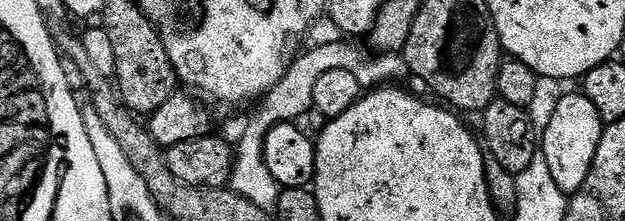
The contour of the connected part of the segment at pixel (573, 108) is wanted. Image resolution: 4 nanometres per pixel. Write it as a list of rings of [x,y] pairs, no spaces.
[[[584,95],[566,96],[555,106],[546,129],[540,132],[540,155],[548,162],[548,170],[552,170],[552,178],[562,192],[572,194],[584,186],[584,178],[588,178],[588,170],[596,158],[596,146],[600,146],[603,127],[596,106]]]

